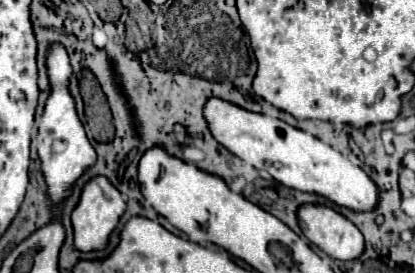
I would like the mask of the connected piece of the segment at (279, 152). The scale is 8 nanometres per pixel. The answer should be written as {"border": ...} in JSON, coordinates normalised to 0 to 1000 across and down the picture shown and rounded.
{"border":[[[508,359],[494,381],[494,432],[523,520],[533,520],[590,601],[648,630],[672,674],[725,703],[783,718],[802,747],[831,755],[851,777],[899,777],[908,762],[913,747],[908,674],[841,579],[831,579],[769,505],[730,476],[716,476],[677,447],[672,432],[614,418],[600,403],[581,403],[576,388],[561,388],[552,374],[533,374],[533,359]]]}

